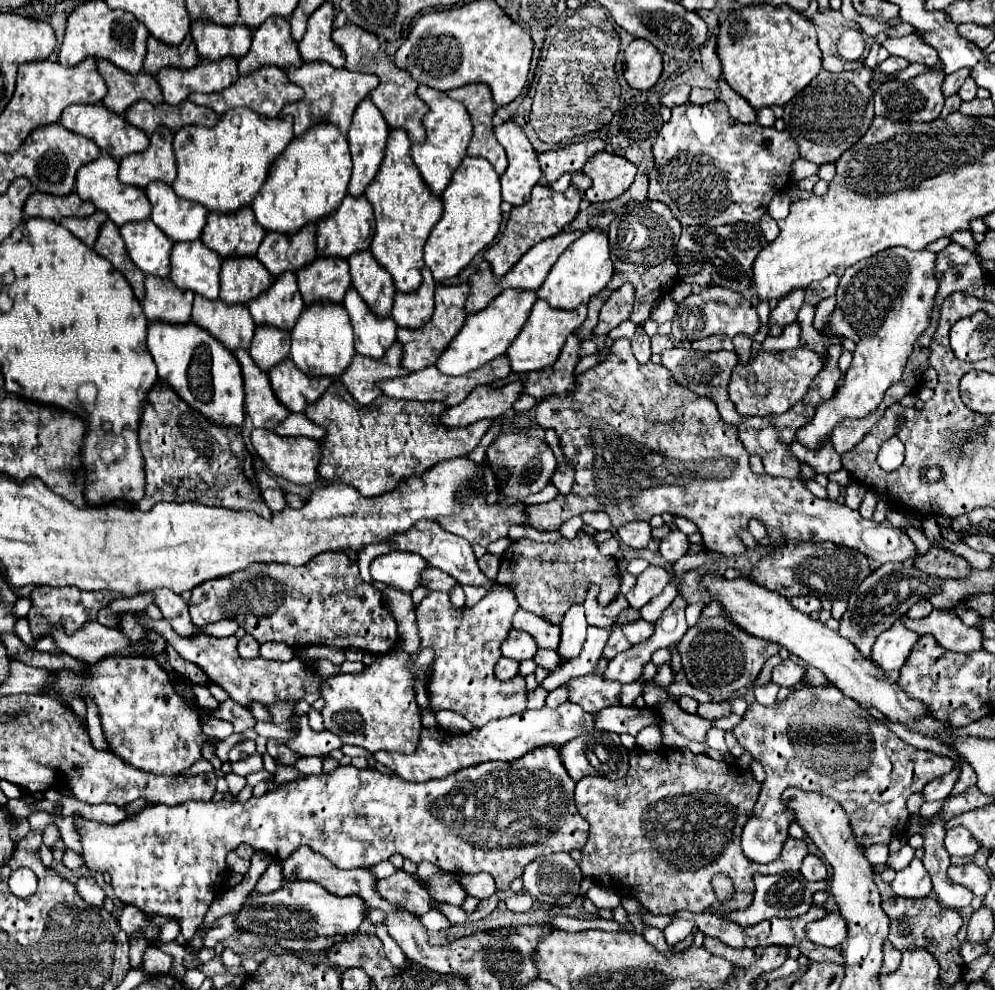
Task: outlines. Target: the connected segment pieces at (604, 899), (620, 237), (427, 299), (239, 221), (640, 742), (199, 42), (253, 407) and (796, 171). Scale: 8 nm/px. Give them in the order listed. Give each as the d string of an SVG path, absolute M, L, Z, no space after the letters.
M592 885L592 887L582 895L582 899L590 899L598 909L610 909L610 911L614 911L614 909L620 905L620 897L618 897L614 891L604 889L604 887L600 887L600 885Z
M642 201L634 205L624 215L616 217L610 223L610 257L614 261L614 277L608 283L608 291L614 291L616 287L624 283L632 283L636 289L636 301L634 301L634 313L632 321L642 325L650 317L650 309L672 287L678 283L678 267L674 263L674 251L676 251L676 239L680 239L682 225L672 215L670 207L660 201Z
M428 267L422 269L422 285L414 293L398 293L394 297L394 307L392 307L392 319L396 321L398 327L408 327L408 329L420 329L428 319L432 317L434 311L434 289L436 283L432 279L432 273Z
M240 209L232 215L210 213L200 239L222 259L236 259L254 257L264 237L266 231L256 223L254 211Z
M646 727L644 731L638 733L636 745L646 751L656 751L662 747L662 731L656 727Z
M192 21L192 39L200 59L220 61L224 57L242 59L252 41L252 31L244 25L222 27L208 21Z
M236 351L234 355L240 361L244 375L244 391L246 391L244 405L248 417L252 419L254 427L274 431L288 417L288 411L284 411L284 407L278 403L270 387L268 375L256 367L248 351Z
M798 159L796 163L792 164L791 167L791 177L793 181L800 181L811 175L816 175L818 173L818 167L806 159Z

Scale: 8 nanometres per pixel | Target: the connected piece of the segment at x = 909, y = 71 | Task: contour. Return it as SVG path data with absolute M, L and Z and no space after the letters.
M912 63L912 65L908 65L904 71L900 71L900 73L896 73L896 75L900 75L900 79L902 79L902 81L908 81L908 79L912 79L912 77L916 77L916 75L924 73L924 71L930 71L930 69L928 69L928 67L924 67L922 63Z

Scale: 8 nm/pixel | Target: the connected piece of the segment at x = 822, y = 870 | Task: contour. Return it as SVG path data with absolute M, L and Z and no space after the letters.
M806 855L806 859L802 861L802 867L800 867L800 873L808 881L824 881L828 877L824 861L820 857L816 857L816 855Z

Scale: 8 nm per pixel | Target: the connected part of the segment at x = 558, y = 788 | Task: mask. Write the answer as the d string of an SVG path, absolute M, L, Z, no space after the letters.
M536 747L516 761L488 761L460 769L444 779L430 779L428 783L410 783L396 775L386 777L376 769L356 769L348 765L338 767L330 775L306 775L262 797L252 797L246 803L188 801L176 807L150 805L118 825L86 819L78 819L76 823L86 867L100 873L108 871L112 889L122 903L174 919L184 939L190 941L220 893L220 875L226 873L226 853L240 843L248 843L256 851L268 851L274 859L286 859L296 847L308 845L340 869L370 867L400 853L414 863L430 861L448 873L488 873L494 877L498 891L508 891L512 879L520 877L524 867L534 859L582 849L586 845L588 823L576 811L574 785L574 779L566 773L560 759L560 749Z

